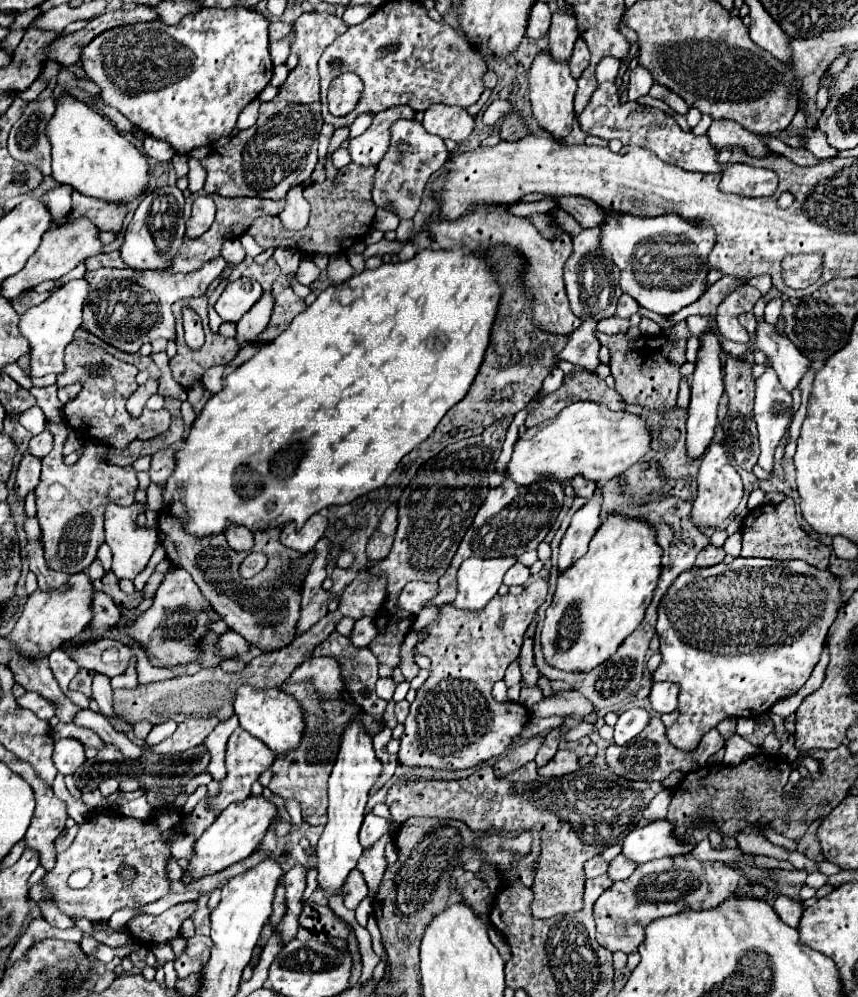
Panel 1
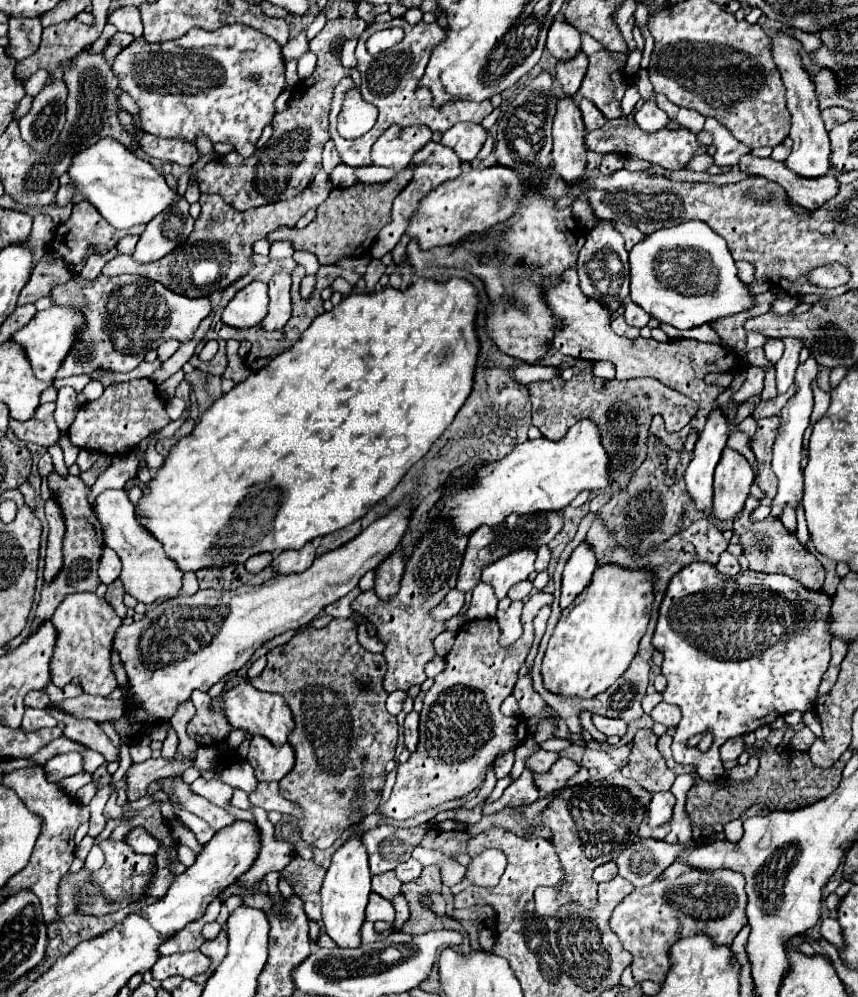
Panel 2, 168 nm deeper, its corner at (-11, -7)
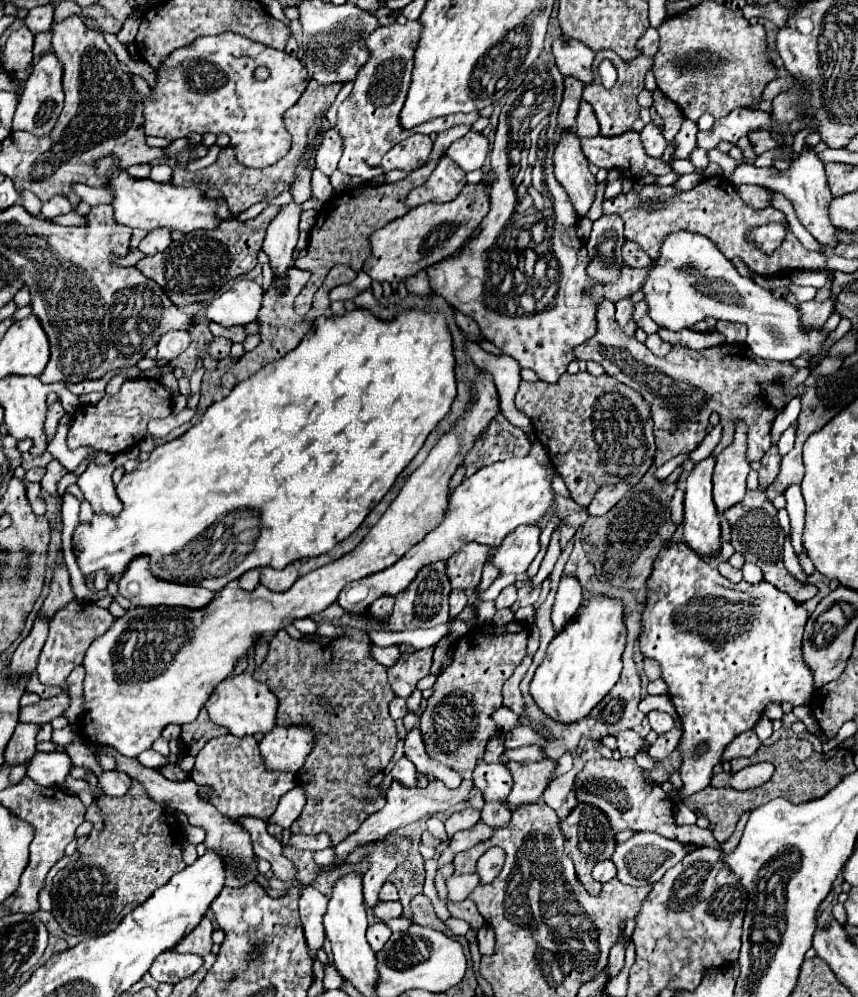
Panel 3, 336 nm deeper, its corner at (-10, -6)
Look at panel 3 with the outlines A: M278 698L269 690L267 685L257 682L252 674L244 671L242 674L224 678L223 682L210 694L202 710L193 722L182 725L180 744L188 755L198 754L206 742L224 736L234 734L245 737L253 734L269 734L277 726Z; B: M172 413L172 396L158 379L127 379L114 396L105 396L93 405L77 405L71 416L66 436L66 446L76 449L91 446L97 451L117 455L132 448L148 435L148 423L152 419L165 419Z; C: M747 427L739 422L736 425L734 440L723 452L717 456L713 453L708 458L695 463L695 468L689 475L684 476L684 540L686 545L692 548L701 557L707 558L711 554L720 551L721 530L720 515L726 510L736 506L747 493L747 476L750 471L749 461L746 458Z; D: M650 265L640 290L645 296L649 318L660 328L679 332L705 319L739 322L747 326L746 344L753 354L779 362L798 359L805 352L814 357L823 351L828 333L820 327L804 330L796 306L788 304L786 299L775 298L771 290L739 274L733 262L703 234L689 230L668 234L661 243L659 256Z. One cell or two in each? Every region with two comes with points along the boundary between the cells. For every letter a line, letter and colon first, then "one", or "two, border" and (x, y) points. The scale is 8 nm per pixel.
A: two, border (204, 706), (208, 715), (216, 723), (224, 726), (229, 732)
B: one
C: two, border (716, 456), (711, 474), (711, 496), (716, 510), (720, 514)
D: one

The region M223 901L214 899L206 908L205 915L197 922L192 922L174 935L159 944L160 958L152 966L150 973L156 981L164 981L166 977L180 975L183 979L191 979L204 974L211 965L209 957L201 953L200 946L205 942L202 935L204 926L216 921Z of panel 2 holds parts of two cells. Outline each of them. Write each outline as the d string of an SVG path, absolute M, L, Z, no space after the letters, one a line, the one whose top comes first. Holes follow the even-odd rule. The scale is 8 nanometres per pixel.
M220 898L214 899L208 908L206 908L205 915L201 919L197 919L197 922L190 923L189 926L179 931L177 935L161 942L159 944L160 956L170 956L200 950L200 946L205 942L205 937L202 935L203 928L208 923L216 921L222 903L223 901Z
M199 950L188 951L182 954L161 956L152 966L150 973L156 981L164 981L166 977L180 975L183 979L191 979L196 975L204 974L210 967L211 961Z

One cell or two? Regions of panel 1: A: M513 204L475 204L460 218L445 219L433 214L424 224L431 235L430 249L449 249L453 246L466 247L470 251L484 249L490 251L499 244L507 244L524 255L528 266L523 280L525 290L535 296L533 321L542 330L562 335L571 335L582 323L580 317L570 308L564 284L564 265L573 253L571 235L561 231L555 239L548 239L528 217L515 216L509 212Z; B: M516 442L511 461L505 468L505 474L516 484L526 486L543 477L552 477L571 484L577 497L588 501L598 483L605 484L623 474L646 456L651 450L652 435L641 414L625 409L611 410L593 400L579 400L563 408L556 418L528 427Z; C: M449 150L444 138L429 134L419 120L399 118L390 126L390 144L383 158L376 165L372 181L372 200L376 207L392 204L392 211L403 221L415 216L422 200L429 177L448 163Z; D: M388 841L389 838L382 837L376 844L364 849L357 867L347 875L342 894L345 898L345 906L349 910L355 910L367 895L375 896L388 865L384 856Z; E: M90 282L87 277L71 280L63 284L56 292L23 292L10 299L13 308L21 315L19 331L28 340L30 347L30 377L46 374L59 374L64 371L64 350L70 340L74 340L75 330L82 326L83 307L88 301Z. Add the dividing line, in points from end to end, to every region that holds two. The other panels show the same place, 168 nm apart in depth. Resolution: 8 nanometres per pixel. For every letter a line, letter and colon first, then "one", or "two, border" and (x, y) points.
A: one
B: two, border (566, 482), (577, 474), (598, 482)
C: one
D: two, border (357, 867), (363, 876), (368, 894)
E: two, border (51, 295), (29, 307), (21, 315)

